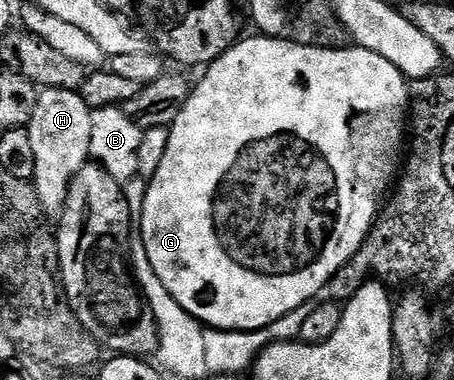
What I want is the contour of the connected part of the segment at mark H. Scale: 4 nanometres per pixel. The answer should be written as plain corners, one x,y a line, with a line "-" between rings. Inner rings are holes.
48,87
38,96
38,104
30,118
28,130
36,156
32,182
47,216
61,216
62,210
66,208
72,177
91,158
92,115
92,108
82,100
78,91

